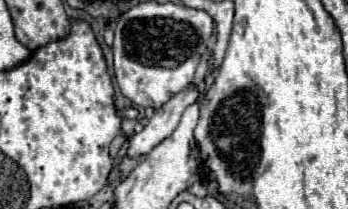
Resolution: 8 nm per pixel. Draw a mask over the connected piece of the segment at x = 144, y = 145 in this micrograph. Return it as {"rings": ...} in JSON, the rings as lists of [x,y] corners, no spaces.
{"rings":[[[189,85],[187,89],[183,89],[183,93],[177,93],[163,107],[155,109],[155,115],[149,119],[149,125],[145,125],[141,133],[135,133],[135,137],[131,137],[127,155],[129,157],[147,155],[155,145],[159,145],[175,131],[185,107],[195,101],[197,101],[197,89]]]}

